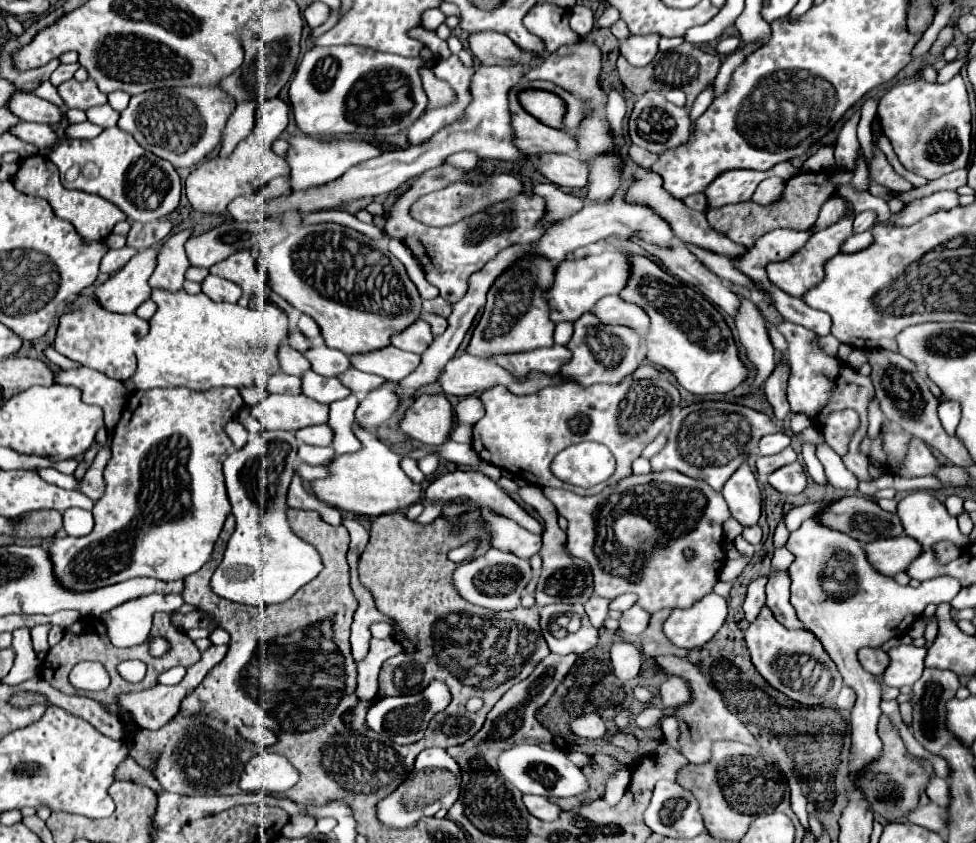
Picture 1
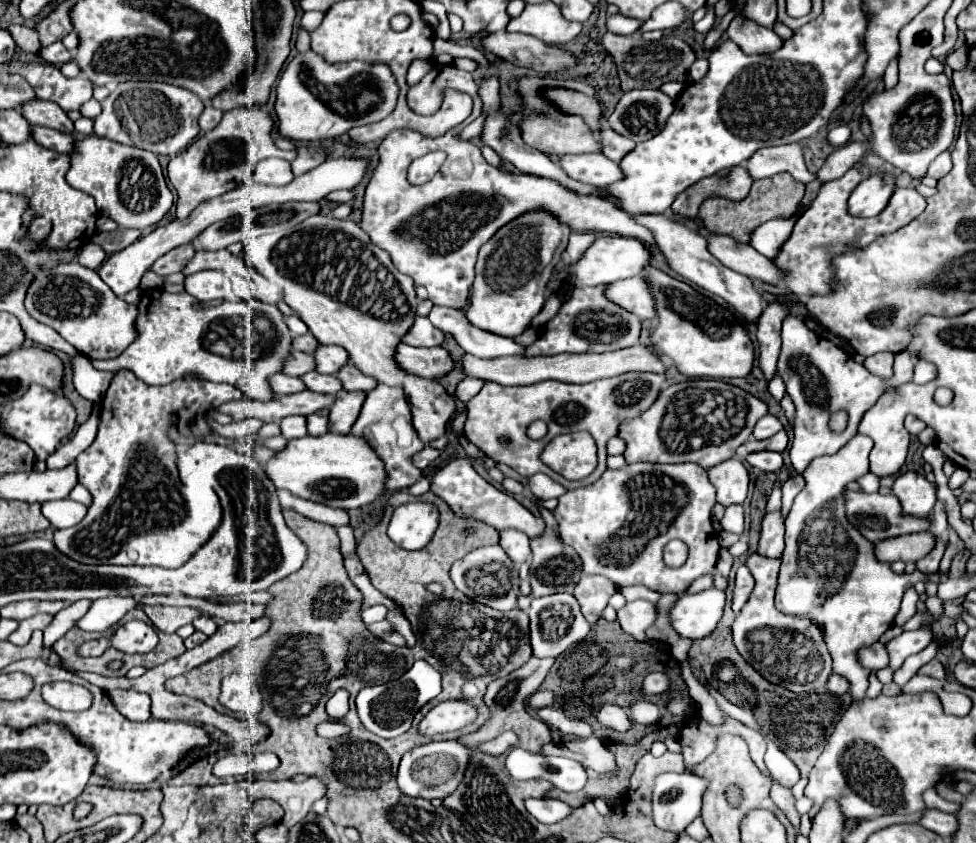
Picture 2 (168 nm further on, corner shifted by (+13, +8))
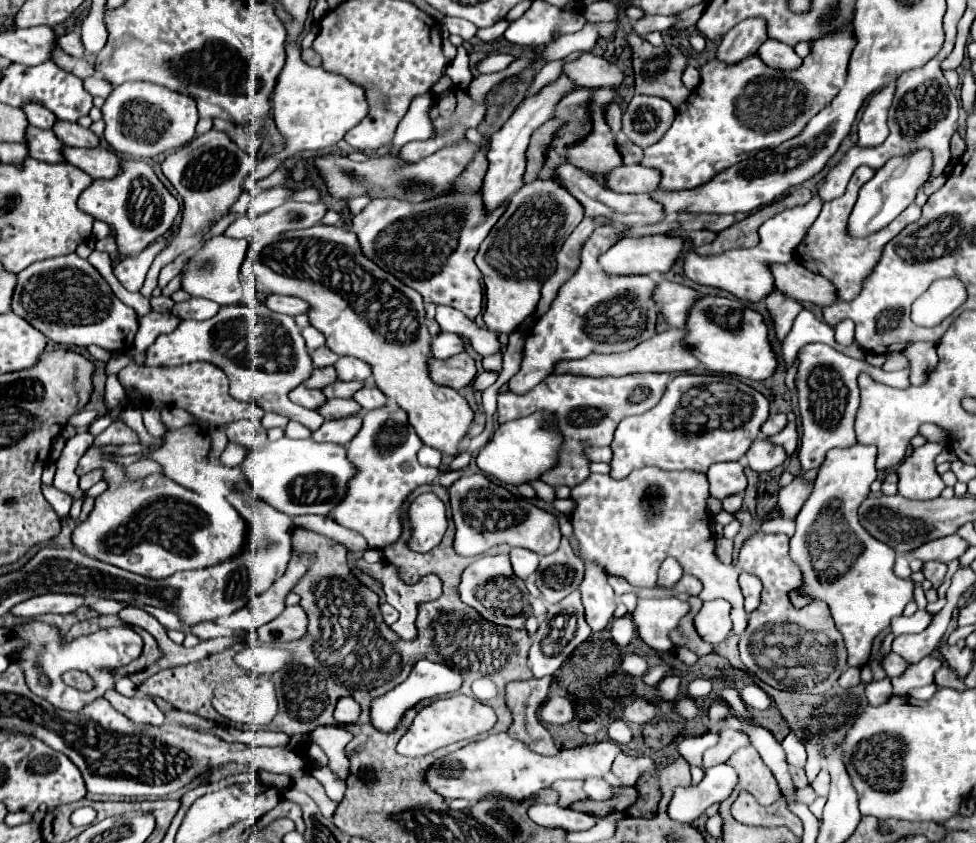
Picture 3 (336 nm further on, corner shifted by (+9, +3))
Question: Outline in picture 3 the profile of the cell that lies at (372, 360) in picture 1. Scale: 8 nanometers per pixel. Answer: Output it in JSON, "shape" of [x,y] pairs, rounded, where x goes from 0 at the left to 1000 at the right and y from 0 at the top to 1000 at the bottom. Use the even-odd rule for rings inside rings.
{"shape":[[[473,418],[463,425],[457,425],[457,427],[441,425],[439,427],[439,444],[447,456],[471,463],[486,451],[488,434],[486,434],[486,427],[477,418]]]}

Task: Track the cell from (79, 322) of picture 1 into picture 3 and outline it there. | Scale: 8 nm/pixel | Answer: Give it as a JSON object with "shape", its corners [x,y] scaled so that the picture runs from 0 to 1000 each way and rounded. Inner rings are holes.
{"shape":[[[78,301],[35,311],[18,323],[12,370],[59,408],[98,408],[113,420],[131,418],[137,410],[137,399],[143,387],[141,372],[117,351],[111,335],[90,313],[90,308]]]}

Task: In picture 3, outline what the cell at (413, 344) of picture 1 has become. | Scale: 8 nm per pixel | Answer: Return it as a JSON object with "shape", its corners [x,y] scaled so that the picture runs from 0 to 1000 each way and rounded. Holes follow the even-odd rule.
{"shape":[[[451,394],[443,401],[441,415],[445,425],[461,425],[465,420],[471,420],[475,415],[475,408],[473,408],[473,401],[469,401],[467,396]]]}

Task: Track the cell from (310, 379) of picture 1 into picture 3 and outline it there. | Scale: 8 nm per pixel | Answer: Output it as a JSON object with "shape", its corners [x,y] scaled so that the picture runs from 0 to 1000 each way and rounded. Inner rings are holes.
{"shape":[[[344,451],[336,458],[330,460],[332,470],[334,472],[361,472],[361,467],[371,458],[371,453],[350,453],[350,451]]]}

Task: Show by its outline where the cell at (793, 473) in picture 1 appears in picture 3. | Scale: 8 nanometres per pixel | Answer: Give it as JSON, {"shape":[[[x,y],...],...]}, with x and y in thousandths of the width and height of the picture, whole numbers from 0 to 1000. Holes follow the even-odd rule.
{"shape":[[[775,522],[764,536],[764,546],[773,560],[789,560],[795,553],[803,550],[805,536],[799,529],[793,529],[785,522]]]}

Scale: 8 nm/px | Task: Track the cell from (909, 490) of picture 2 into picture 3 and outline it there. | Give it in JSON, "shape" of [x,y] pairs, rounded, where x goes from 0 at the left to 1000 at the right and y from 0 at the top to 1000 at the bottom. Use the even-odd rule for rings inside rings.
{"shape":[[[949,524],[943,531],[936,531],[936,536],[922,550],[920,555],[920,584],[926,591],[936,593],[951,593],[961,591],[969,574],[959,560],[957,543],[967,534],[965,527]]]}

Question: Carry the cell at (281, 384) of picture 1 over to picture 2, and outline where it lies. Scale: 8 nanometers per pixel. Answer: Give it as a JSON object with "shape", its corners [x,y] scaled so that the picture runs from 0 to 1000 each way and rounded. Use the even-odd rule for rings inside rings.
{"shape":[[[283,442],[281,447],[277,447],[277,457],[279,457],[281,466],[285,466],[285,469],[299,469],[299,466],[307,466],[314,461],[314,457],[309,454],[307,447],[297,447],[291,442]]]}

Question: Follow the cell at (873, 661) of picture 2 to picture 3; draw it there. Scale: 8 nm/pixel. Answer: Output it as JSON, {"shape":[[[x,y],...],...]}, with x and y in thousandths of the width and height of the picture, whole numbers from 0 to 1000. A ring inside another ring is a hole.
{"shape":[[[910,773],[908,778],[904,778],[904,783],[902,783],[902,790],[906,792],[906,797],[908,797],[912,804],[916,804],[918,800],[924,800],[924,795],[928,795],[930,785],[928,785],[926,781],[922,781],[920,776],[916,776],[916,773]]]}

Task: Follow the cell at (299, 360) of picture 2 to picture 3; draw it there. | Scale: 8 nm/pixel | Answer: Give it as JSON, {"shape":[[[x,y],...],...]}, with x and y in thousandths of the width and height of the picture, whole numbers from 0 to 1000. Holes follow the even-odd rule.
{"shape":[[[340,434],[322,437],[318,448],[311,453],[311,458],[314,460],[330,460],[330,458],[336,458],[336,453],[342,453],[342,451],[344,451],[344,444],[342,444]]]}

